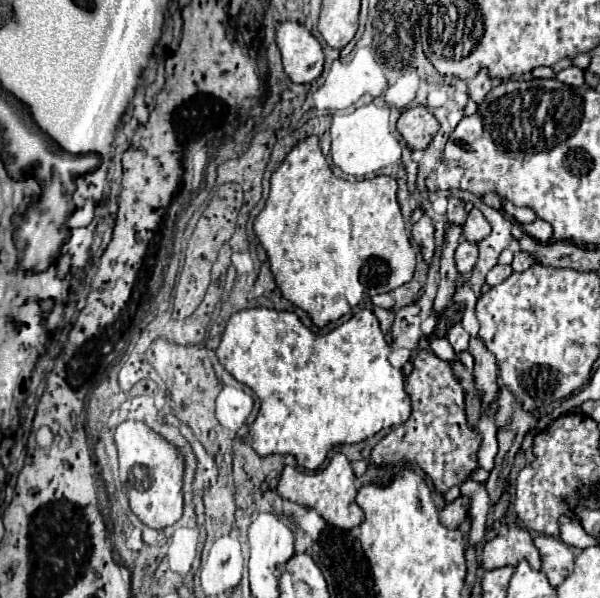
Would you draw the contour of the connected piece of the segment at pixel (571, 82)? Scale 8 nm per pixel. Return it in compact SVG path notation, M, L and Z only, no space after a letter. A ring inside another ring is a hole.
M570 66L562 72L556 74L556 80L568 84L568 86L584 86L584 70L580 70L578 66Z

